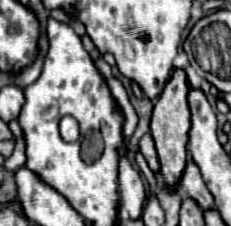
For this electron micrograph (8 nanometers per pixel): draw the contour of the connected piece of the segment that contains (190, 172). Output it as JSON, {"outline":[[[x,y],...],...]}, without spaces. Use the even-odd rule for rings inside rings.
{"outline":[[[187,156],[187,166],[179,178],[179,188],[189,194],[203,210],[209,210],[213,208],[213,196],[211,192],[207,190],[203,178],[201,178],[201,172],[197,168],[197,164],[191,160],[191,156]]]}

